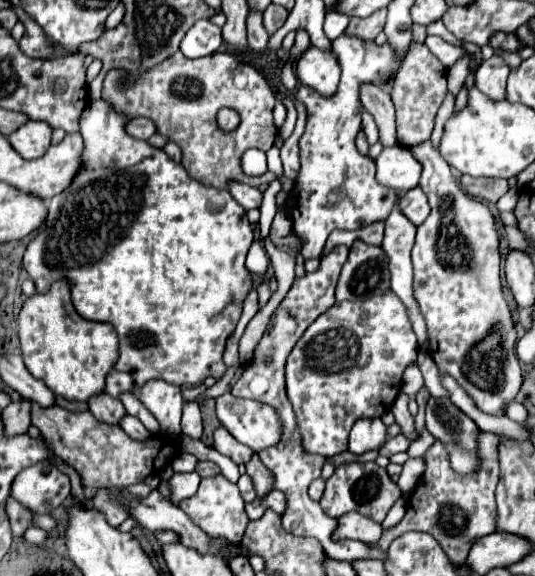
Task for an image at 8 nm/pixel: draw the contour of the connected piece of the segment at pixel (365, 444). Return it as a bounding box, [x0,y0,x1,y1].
[348,418,386,454]

